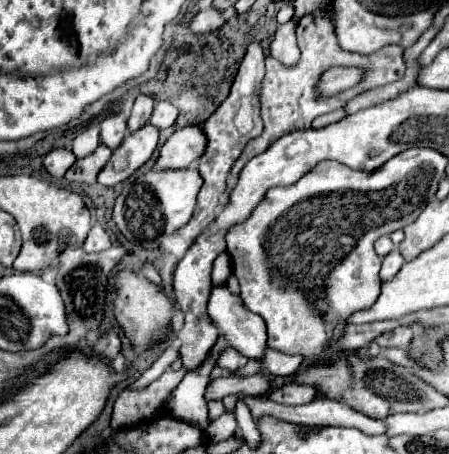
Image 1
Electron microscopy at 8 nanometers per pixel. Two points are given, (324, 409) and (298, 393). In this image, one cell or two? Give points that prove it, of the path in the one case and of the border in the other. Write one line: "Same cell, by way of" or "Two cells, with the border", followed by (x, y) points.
Two cells, with the border (265, 396), (266, 398), (268, 398), (269, 401), (277, 402), (278, 404), (287, 404), (290, 406), (302, 405), (314, 401), (315, 399)

